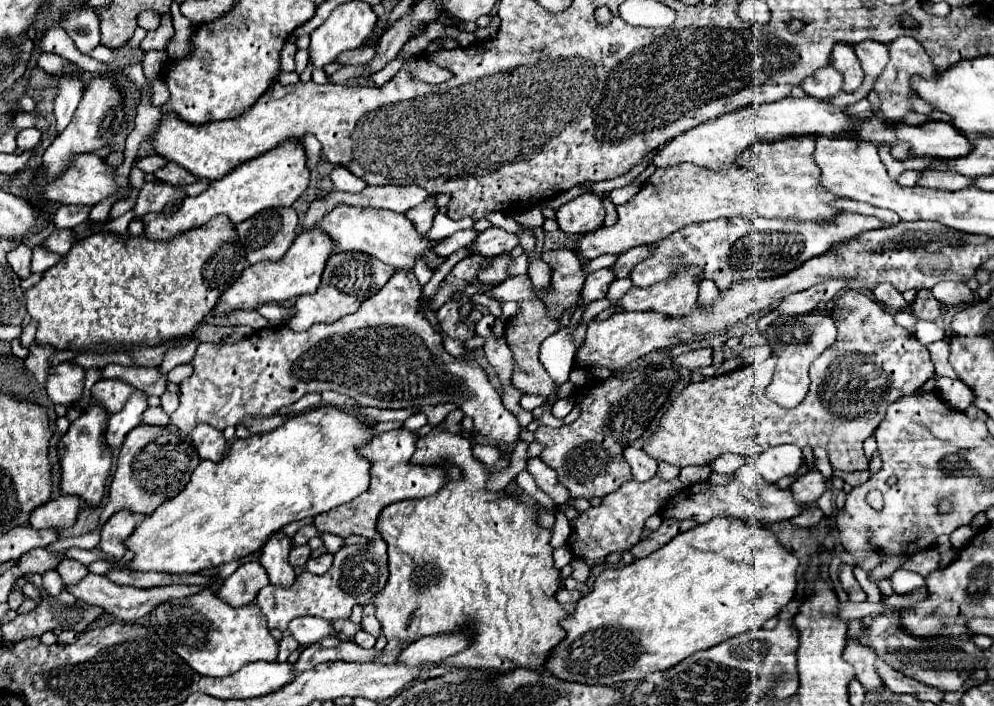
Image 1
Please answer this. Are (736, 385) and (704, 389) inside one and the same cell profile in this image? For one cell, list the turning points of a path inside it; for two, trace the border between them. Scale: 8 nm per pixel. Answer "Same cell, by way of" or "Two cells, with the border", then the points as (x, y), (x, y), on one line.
Same cell, by way of (717, 387), (708, 389)

